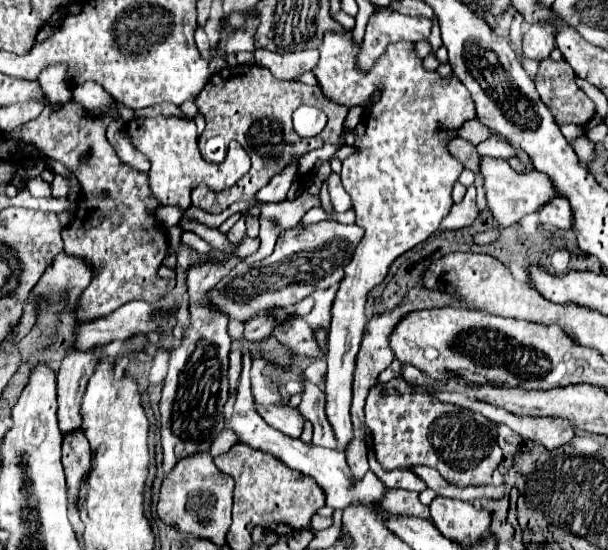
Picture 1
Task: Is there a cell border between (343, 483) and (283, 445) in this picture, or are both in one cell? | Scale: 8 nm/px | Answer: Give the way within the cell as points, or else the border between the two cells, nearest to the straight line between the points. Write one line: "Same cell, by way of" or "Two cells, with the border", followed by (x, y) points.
Same cell, by way of (313, 469)

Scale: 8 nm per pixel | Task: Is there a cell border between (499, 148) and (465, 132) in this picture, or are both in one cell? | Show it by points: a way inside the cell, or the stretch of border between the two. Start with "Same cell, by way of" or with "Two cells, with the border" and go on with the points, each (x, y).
Two cells, with the border (476, 145), (480, 144), (480, 142), (484, 142), (484, 140), (487, 140), (494, 134)

